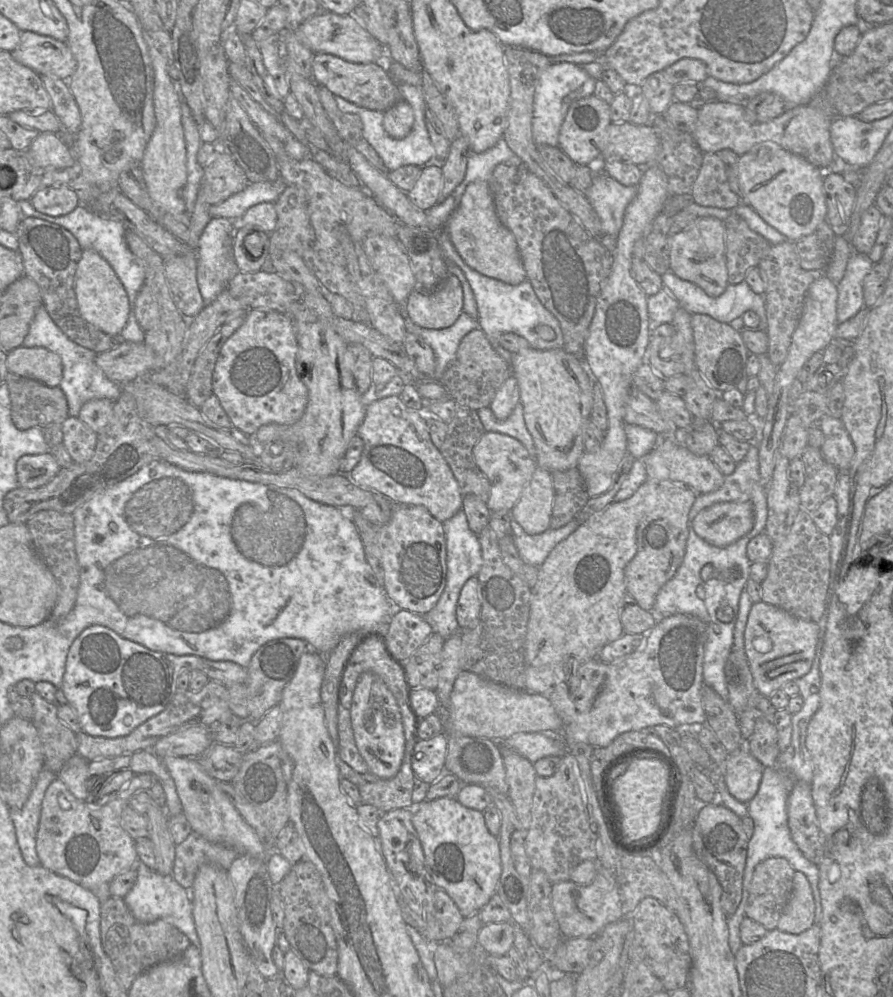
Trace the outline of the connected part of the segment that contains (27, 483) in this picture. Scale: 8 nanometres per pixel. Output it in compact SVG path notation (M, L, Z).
M51 452L40 455L24 455L16 462L18 487L36 489L48 483L61 469Z

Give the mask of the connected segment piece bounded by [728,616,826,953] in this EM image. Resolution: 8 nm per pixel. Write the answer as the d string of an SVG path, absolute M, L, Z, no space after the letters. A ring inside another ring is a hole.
M826 616L821 619L819 642L817 645L816 656L814 658L810 671L804 676L795 680L799 687L799 695L803 699L802 709L792 714L792 737L789 746L783 752L779 753L778 763L773 768L764 768L762 780L757 794L747 803L747 816L751 817L754 822L754 831L748 841L747 860L743 877L744 891L742 900L736 911L728 921L729 946L735 953L743 944L740 939L740 924L745 918L745 906L747 902L747 891L757 864L770 857L781 857L786 859L796 872L803 873L812 887L815 904L815 924L819 924L821 914L819 899L819 867L816 863L808 860L799 850L791 837L788 826L787 816L787 799L796 780L803 781L809 785L813 779L813 762L810 753L806 747L805 739L809 722L820 705L819 689L816 688L816 672L819 670L819 660L824 643Z

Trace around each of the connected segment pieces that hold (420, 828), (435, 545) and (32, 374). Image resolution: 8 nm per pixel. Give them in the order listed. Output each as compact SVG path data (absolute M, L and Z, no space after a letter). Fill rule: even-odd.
M445 797L426 800L408 808L412 811L412 824L423 850L427 880L444 890L464 917L477 915L496 895L502 873L499 841L487 828L483 812L463 806L456 798Z
M396 504L390 520L375 525L360 512L353 518L362 533L365 556L390 600L400 609L417 614L429 612L440 599L447 582L447 550L443 522L426 508Z
M18 347L6 356L8 373L38 380L50 387L59 387L63 376L61 357L44 347Z

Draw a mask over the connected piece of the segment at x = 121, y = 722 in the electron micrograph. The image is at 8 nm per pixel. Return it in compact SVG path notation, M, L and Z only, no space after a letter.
M92 625L71 644L59 690L64 701L75 709L82 732L91 736L117 738L128 735L162 712L175 694L175 672L185 670L199 670L211 681L227 687L247 684L247 668L234 662L155 652L105 626Z

